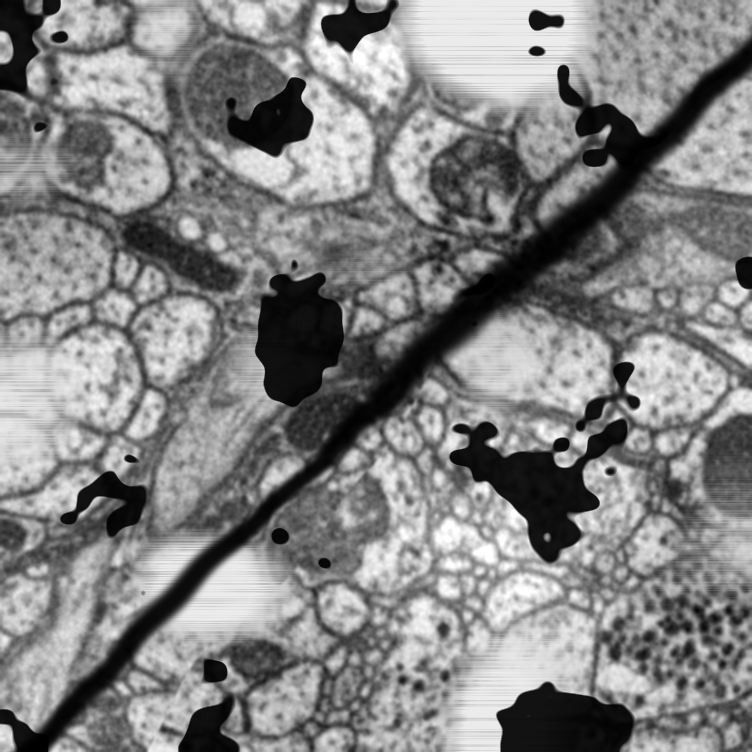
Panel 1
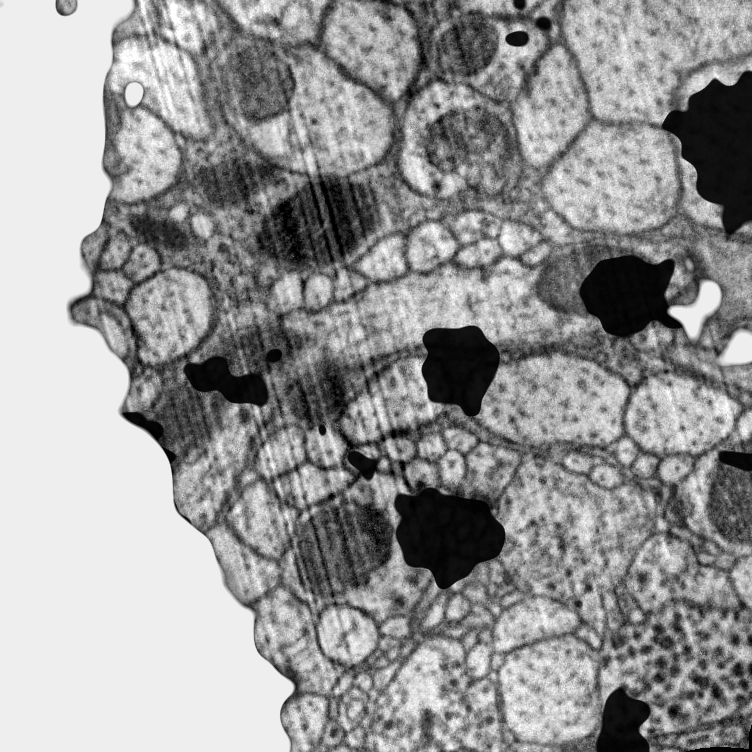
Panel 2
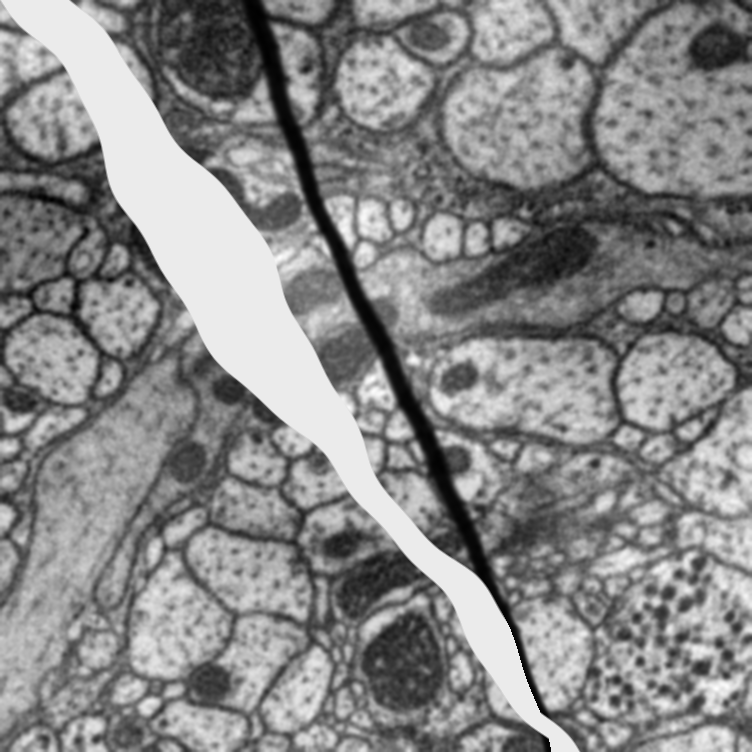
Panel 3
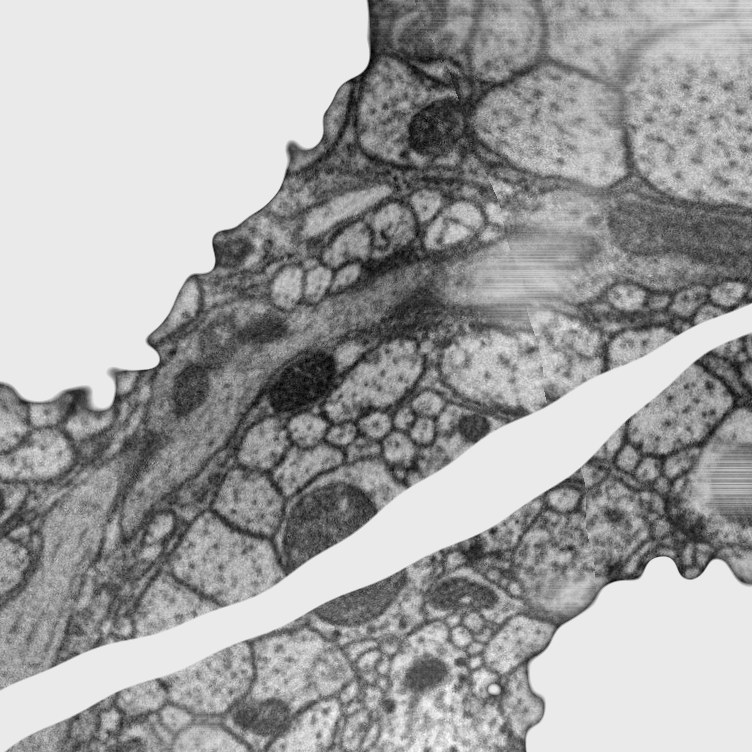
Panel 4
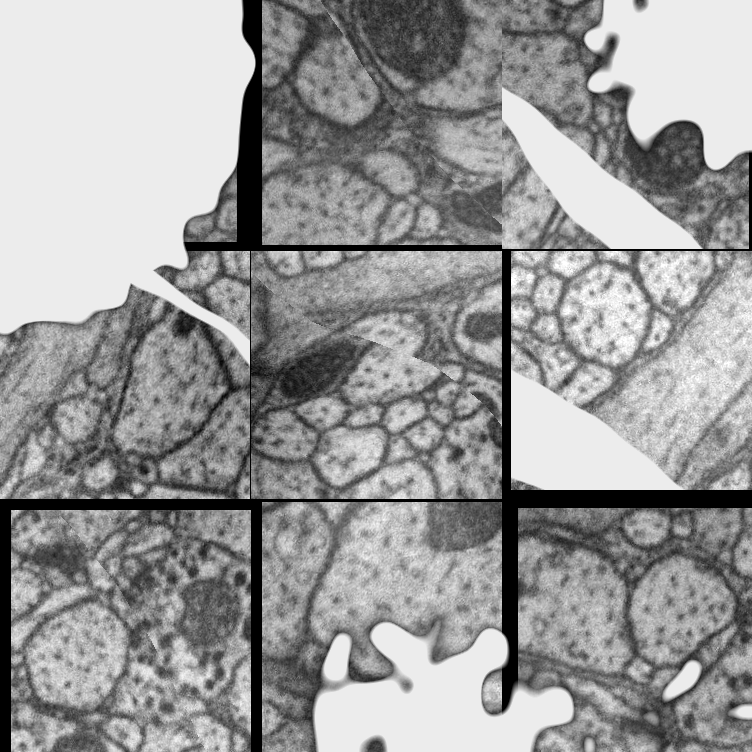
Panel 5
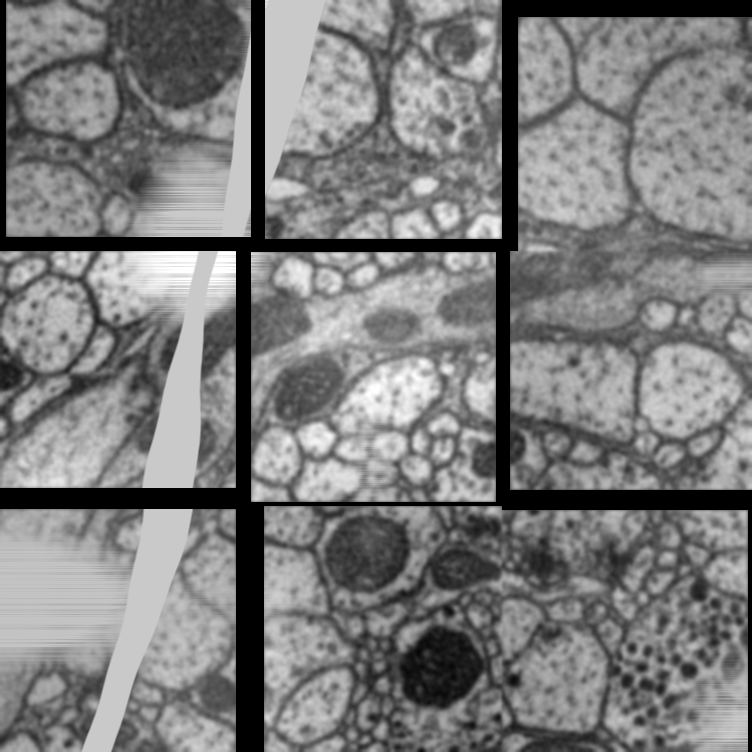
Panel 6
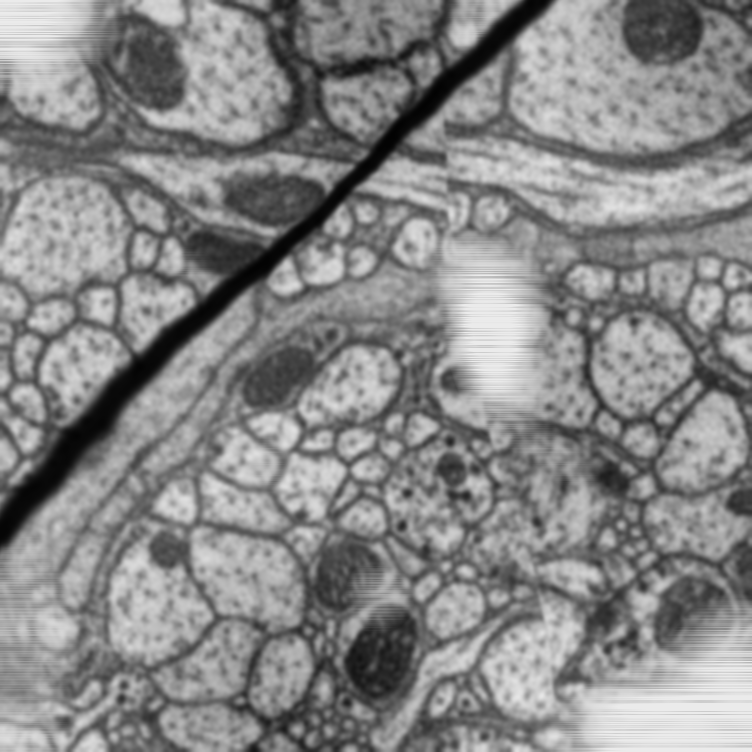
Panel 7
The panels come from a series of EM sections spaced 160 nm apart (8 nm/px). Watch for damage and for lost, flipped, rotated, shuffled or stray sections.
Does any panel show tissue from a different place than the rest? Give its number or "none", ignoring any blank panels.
none

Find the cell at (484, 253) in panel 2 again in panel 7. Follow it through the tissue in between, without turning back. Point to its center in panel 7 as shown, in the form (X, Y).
(416, 245)

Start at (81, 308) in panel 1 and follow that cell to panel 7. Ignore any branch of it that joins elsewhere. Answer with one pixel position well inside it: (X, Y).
(45, 320)

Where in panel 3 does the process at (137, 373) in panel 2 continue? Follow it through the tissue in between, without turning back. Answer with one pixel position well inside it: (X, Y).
(112, 370)

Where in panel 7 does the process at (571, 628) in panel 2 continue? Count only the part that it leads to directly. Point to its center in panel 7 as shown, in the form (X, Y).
(459, 607)

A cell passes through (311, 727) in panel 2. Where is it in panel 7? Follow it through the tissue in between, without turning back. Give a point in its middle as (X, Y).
(287, 664)

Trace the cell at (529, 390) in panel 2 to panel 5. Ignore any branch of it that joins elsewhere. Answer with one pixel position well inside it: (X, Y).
(570, 604)

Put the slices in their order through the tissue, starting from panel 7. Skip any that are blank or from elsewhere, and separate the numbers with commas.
7, 5, 3, 6, 4, 1, 2

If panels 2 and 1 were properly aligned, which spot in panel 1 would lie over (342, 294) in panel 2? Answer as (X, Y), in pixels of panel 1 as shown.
(360, 333)

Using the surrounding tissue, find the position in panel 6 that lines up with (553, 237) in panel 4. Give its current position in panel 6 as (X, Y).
(594, 269)

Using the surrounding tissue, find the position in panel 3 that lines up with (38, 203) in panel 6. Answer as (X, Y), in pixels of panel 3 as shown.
(14, 245)

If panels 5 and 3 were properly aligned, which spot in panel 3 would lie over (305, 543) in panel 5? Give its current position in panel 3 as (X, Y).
(554, 66)

